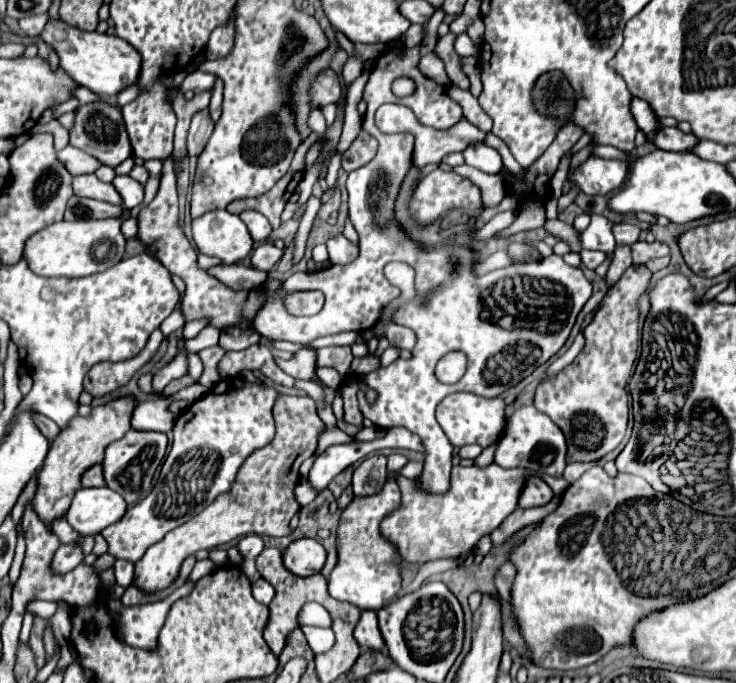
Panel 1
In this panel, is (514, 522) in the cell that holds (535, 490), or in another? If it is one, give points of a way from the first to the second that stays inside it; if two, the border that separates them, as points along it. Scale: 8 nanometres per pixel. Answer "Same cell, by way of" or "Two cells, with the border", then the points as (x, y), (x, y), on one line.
Two cells, with the border (519, 506), (521, 508), (541, 507), (547, 505), (555, 496)

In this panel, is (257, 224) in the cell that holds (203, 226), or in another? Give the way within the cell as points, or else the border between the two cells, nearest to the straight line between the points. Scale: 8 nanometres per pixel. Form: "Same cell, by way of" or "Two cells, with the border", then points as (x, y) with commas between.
Two cells, with the border (240, 216), (256, 245)

